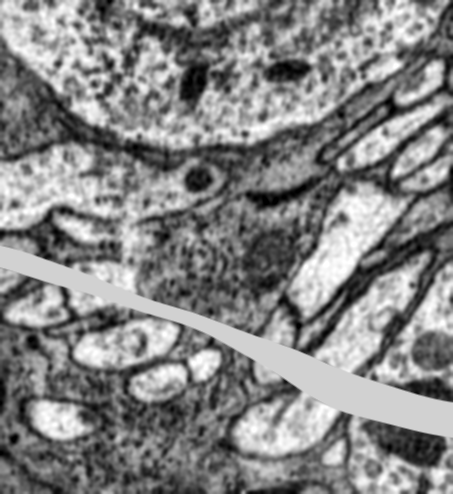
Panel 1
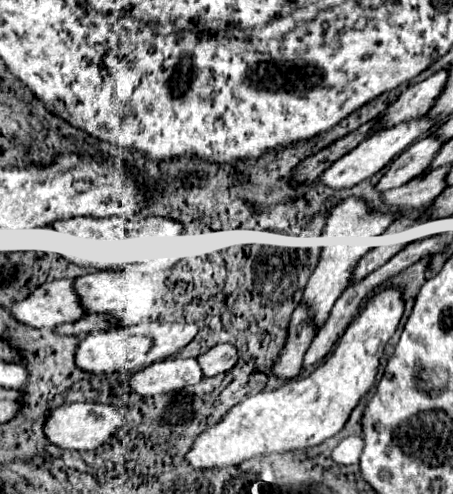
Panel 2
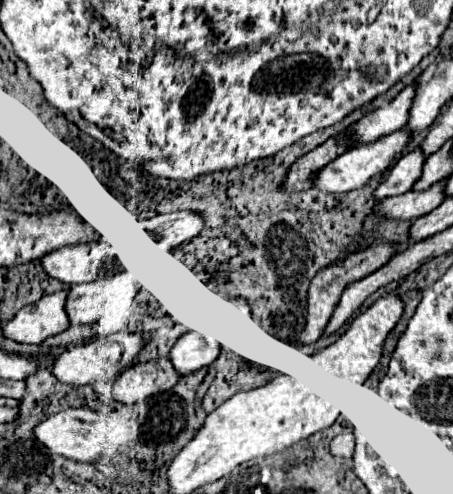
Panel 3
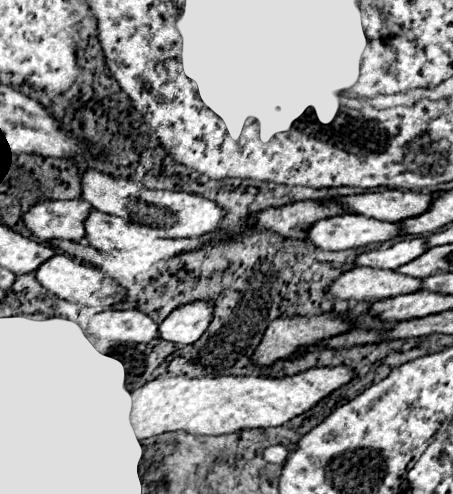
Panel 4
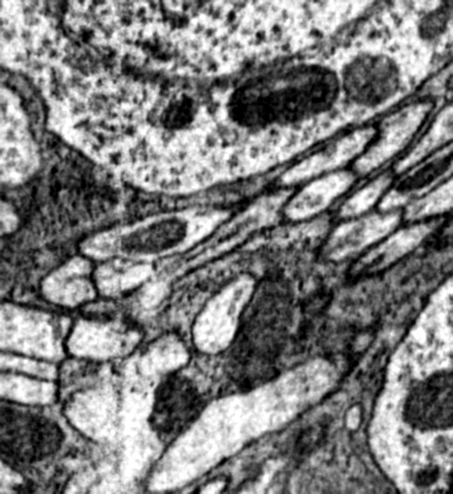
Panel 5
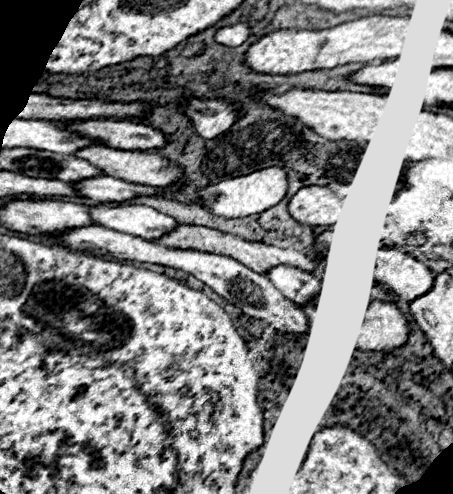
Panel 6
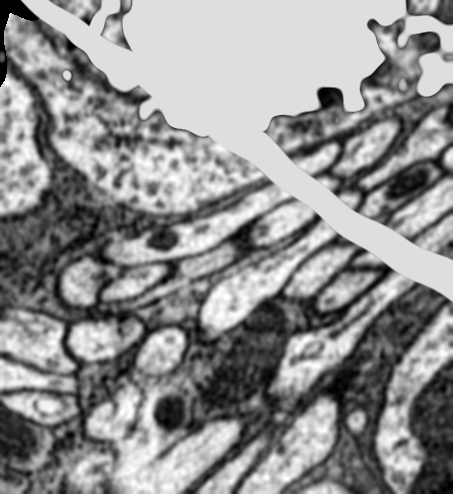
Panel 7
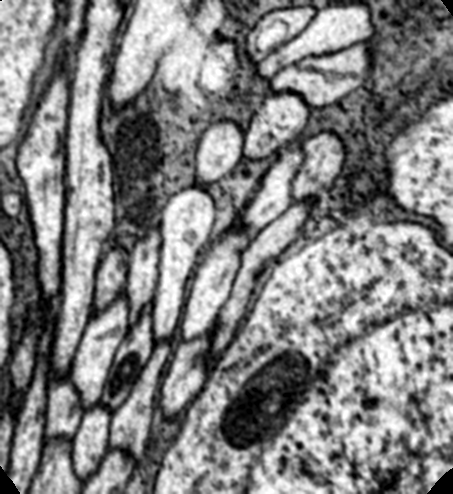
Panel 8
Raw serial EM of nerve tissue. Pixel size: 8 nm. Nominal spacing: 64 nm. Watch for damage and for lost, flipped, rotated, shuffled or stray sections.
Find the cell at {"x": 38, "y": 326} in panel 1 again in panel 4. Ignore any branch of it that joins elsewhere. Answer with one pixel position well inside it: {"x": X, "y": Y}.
{"x": 50, "y": 221}

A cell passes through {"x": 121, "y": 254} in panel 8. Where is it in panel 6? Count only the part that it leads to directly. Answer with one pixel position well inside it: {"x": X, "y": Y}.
{"x": 121, "y": 133}

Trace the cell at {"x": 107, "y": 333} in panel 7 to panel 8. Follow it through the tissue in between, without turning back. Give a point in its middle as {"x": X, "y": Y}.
{"x": 280, "y": 119}

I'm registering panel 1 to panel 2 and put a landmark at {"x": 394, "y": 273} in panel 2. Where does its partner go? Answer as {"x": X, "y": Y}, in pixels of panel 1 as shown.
{"x": 403, "y": 257}

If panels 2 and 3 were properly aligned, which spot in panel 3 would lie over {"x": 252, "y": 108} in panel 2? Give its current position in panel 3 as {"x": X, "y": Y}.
{"x": 266, "y": 106}

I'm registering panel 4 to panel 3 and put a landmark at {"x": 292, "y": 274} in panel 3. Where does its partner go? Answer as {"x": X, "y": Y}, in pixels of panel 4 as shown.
{"x": 252, "y": 307}

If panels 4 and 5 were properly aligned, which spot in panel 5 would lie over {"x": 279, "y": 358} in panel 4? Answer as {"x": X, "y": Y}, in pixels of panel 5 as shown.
{"x": 317, "y": 330}

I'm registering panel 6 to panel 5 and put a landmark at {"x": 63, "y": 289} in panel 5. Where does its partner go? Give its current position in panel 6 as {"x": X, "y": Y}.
{"x": 398, "y": 329}

